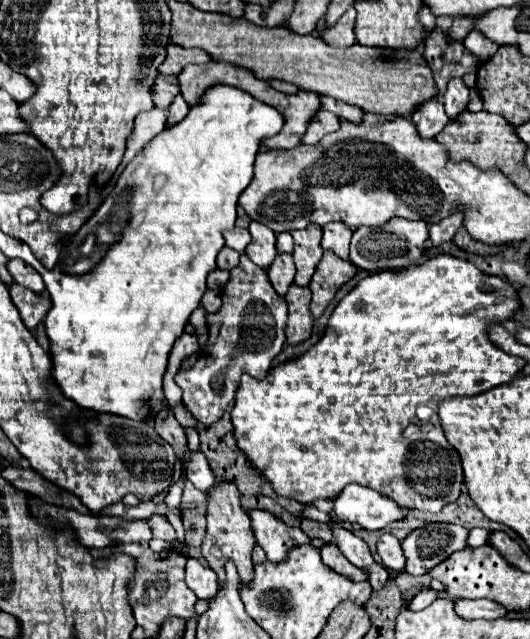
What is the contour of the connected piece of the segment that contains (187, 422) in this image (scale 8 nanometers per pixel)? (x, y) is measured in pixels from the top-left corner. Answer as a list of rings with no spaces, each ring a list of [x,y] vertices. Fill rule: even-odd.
[[[179,403],[179,405],[175,405],[175,407],[171,407],[173,409],[173,413],[175,413],[175,419],[179,421],[179,425],[183,427],[183,429],[197,429],[199,427],[199,421],[183,407],[183,403]]]

